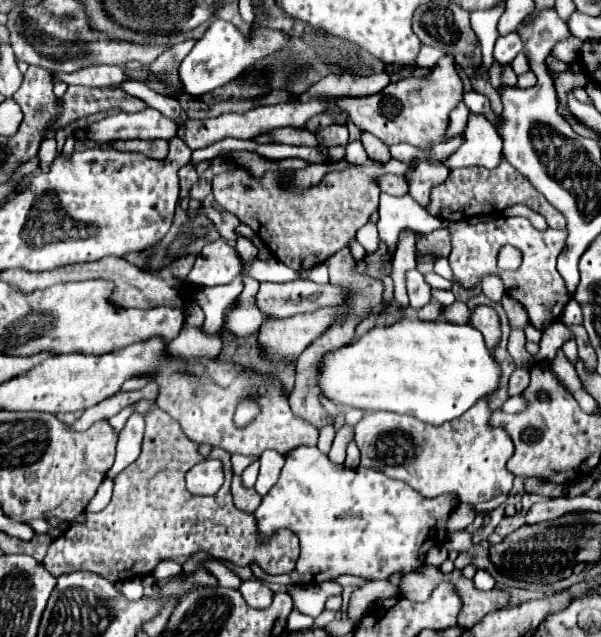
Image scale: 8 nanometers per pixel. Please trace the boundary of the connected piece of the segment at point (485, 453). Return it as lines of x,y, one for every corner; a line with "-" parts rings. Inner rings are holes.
487,400
477,402
463,416
441,426
431,426
417,418
393,412
373,412
357,422
355,442
361,450
363,466
407,482
421,496
435,498
455,492
461,502
477,504
509,494
513,486
513,474
505,468
513,454
513,442
503,428
491,426
489,418
491,412

